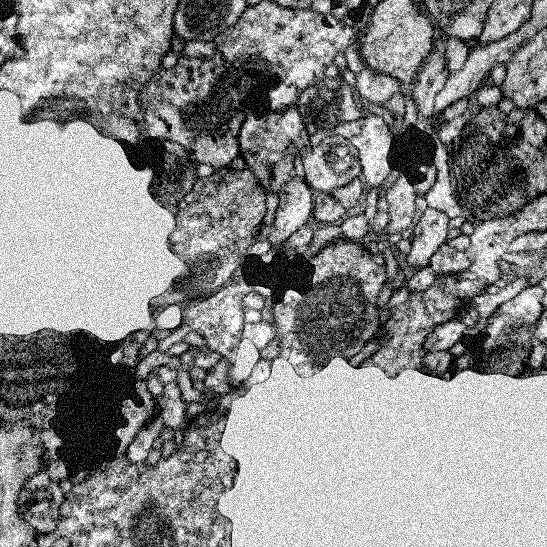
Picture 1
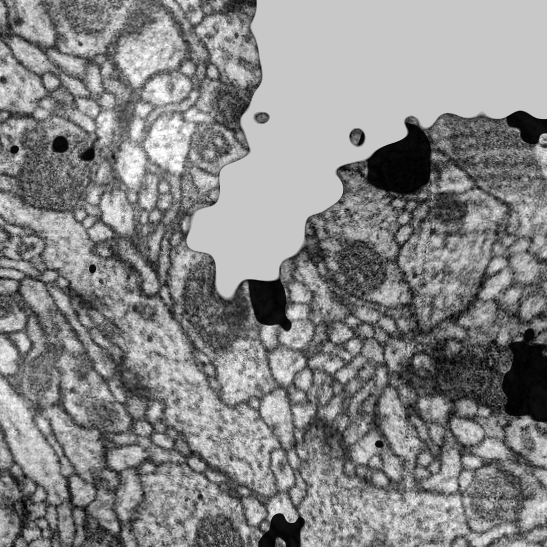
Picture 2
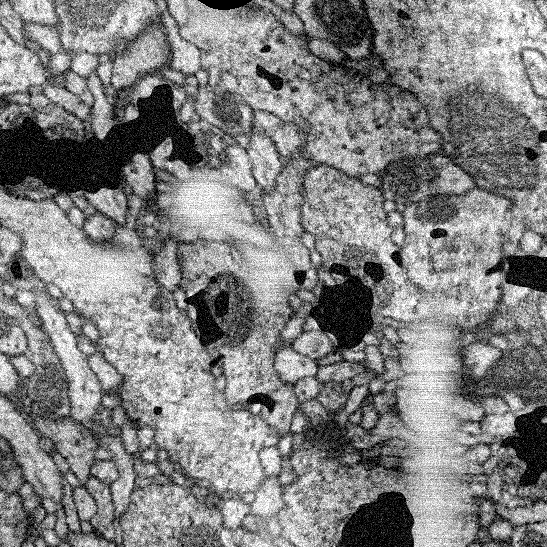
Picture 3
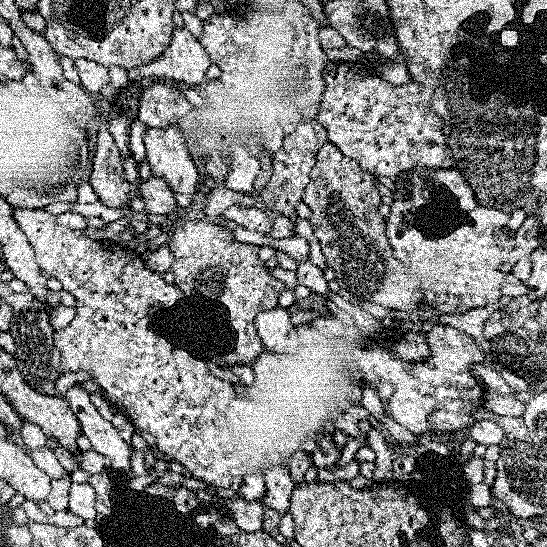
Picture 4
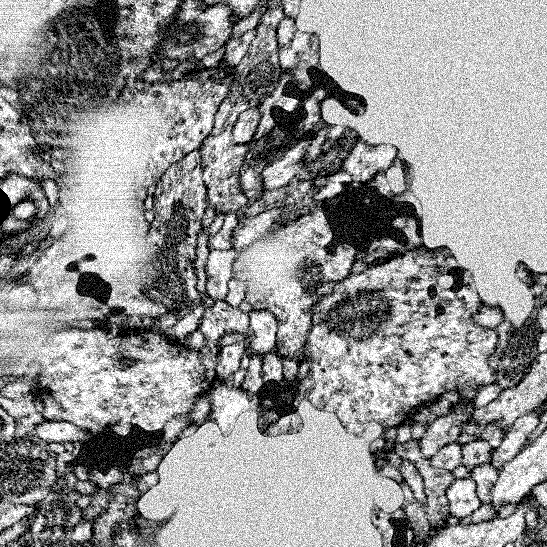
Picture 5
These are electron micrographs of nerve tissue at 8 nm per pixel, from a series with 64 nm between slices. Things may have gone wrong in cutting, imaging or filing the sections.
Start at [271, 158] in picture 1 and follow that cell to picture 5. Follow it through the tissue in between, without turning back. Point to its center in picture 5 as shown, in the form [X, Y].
[246, 120]

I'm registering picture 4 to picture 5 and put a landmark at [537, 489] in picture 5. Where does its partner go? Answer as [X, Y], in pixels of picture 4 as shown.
[12, 493]

